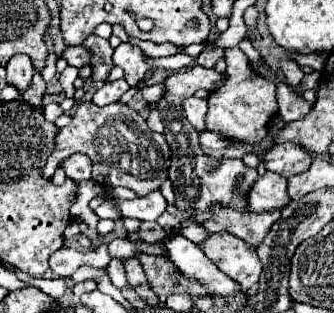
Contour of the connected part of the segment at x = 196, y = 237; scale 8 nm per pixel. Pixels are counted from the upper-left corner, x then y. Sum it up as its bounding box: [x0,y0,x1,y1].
[180,220,208,242]

